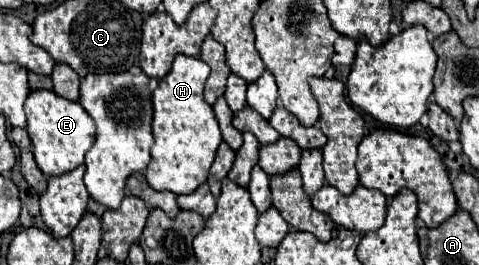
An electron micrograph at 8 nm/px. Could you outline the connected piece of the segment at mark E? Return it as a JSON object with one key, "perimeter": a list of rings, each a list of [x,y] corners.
{"perimeter":[[[32,91],[24,103],[24,109],[28,115],[26,131],[32,139],[34,159],[44,175],[62,175],[84,163],[88,147],[94,143],[96,127],[92,117],[84,111],[80,103],[66,101],[54,91]]]}

